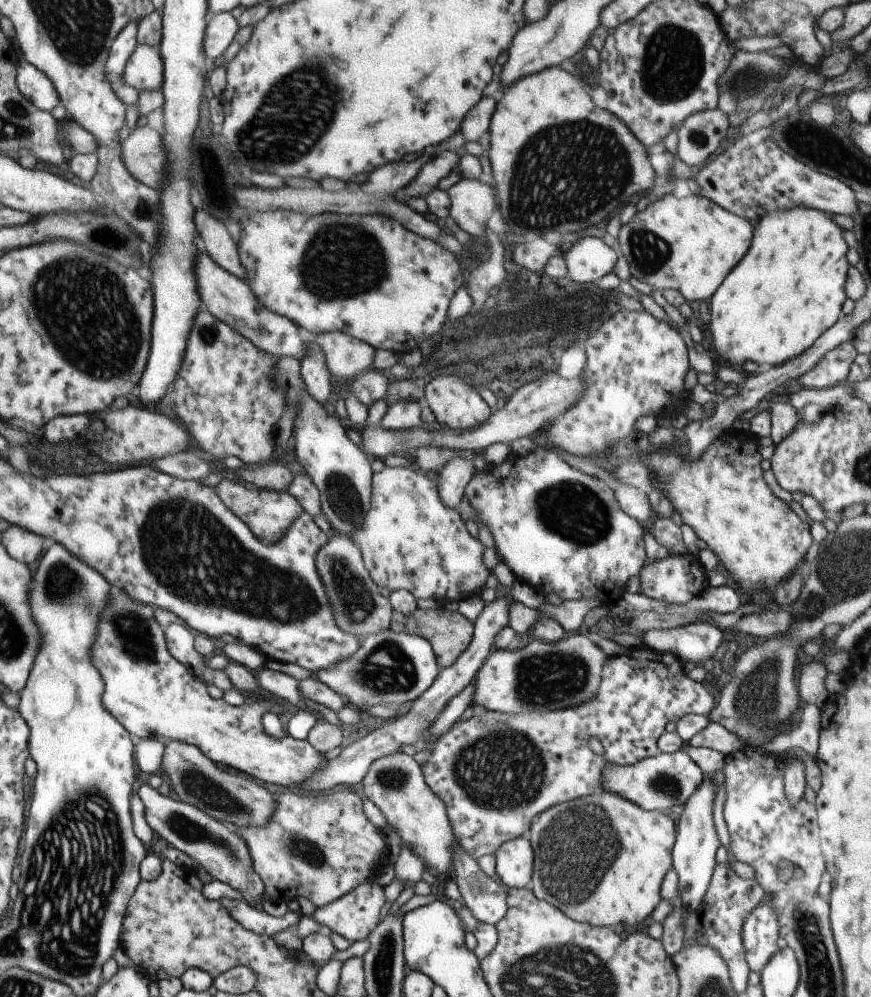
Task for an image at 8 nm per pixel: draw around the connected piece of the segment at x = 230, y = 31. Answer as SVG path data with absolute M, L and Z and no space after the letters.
M219 12L207 18L208 26L204 30L204 56L215 62L220 62L224 52L240 28L240 24L232 13Z

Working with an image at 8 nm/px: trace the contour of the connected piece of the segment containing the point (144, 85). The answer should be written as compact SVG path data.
M137 44L134 52L124 64L124 84L136 88L138 92L154 92L163 83L163 60L156 49L145 44Z

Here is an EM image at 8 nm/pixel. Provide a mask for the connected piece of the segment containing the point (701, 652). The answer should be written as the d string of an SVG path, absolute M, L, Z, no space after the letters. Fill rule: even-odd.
M692 622L686 626L676 626L676 628L658 629L646 631L642 638L642 646L648 647L658 652L670 652L681 662L695 662L697 666L702 666L706 660L713 658L713 654L722 644L723 632L710 622Z

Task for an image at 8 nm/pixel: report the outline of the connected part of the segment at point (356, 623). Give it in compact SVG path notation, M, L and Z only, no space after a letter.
M338 534L327 538L326 544L318 550L316 568L322 578L324 590L328 594L328 600L332 604L334 622L340 630L359 638L390 629L393 611L390 600L381 594L381 589L370 578L370 572L366 570L360 549L352 539Z

